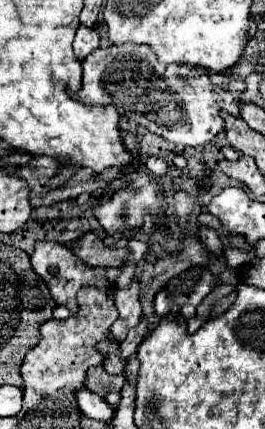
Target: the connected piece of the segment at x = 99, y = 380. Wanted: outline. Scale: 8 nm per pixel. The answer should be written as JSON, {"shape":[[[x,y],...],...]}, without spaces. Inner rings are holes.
{"shape":[[[104,366],[90,368],[86,374],[86,388],[102,398],[106,398],[106,394],[110,392],[120,392],[124,382],[126,382],[124,376],[112,376],[104,370]]]}

